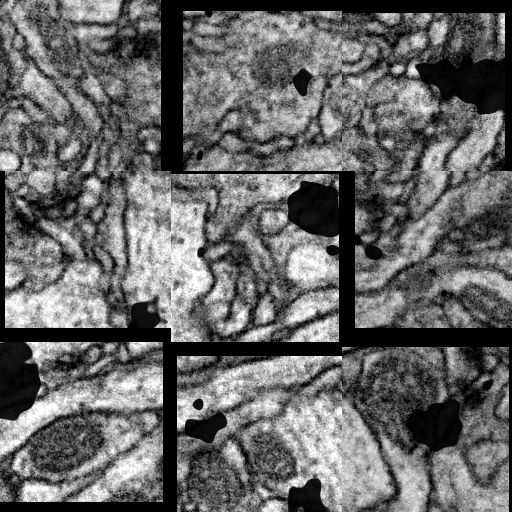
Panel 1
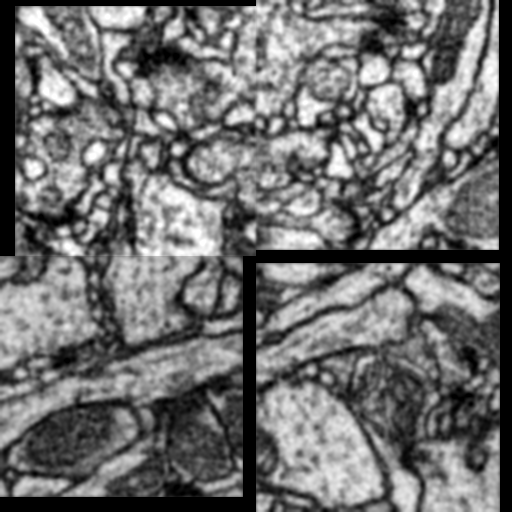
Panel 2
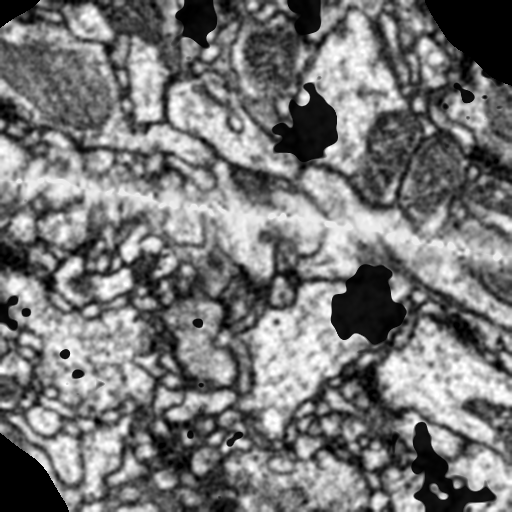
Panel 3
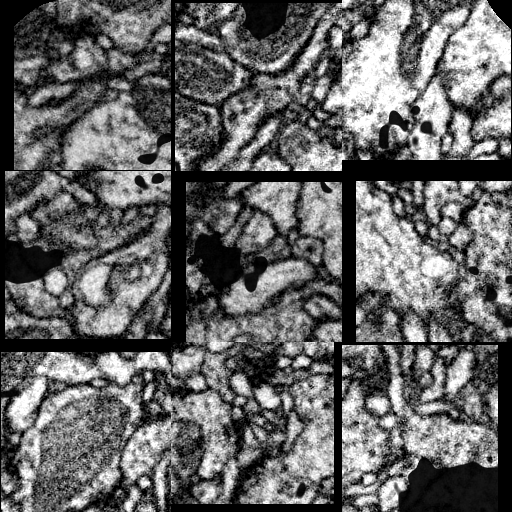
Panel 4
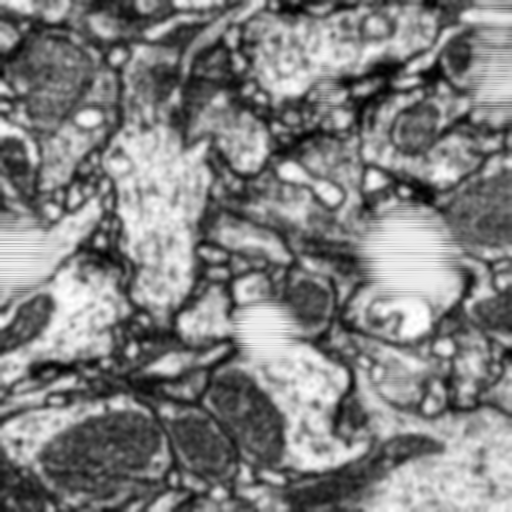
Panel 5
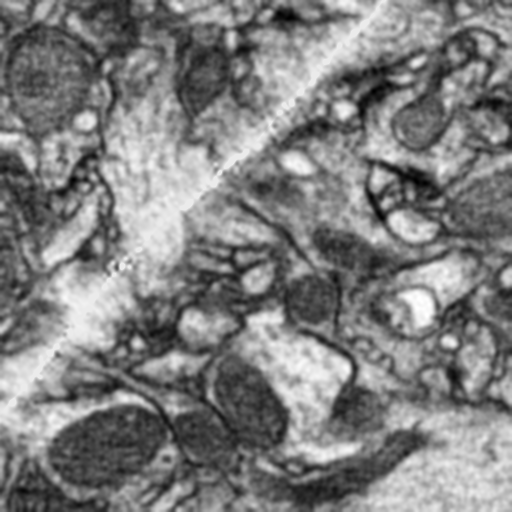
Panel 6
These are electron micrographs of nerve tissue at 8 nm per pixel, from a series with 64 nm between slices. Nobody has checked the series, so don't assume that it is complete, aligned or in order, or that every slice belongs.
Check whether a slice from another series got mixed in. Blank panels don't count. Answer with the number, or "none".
none

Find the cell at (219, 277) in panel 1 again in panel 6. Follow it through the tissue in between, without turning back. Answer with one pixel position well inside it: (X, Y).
(203, 330)

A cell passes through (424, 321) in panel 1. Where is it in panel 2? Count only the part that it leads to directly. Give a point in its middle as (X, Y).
(414, 349)

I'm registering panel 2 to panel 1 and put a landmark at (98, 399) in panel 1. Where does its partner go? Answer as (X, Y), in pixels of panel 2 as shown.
(93, 395)

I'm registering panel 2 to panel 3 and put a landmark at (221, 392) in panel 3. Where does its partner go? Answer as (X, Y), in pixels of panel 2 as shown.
(188, 145)

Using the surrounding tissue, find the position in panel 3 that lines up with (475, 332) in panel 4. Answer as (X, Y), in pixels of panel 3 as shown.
(207, 464)

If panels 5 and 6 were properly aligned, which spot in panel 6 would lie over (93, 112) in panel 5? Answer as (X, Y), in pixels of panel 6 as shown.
(88, 117)

